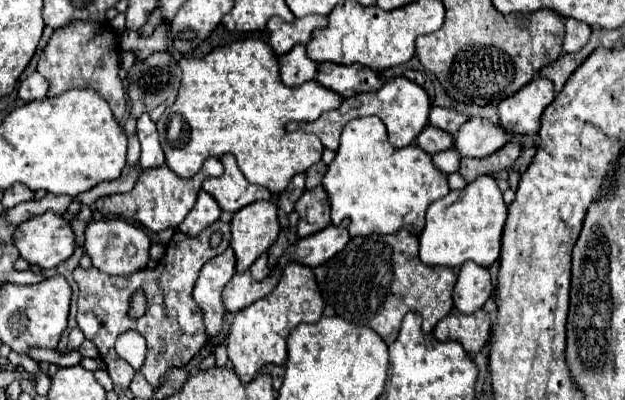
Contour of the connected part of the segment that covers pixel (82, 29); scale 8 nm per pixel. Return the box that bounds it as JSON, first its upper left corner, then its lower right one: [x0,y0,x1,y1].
[37,20,127,120]

